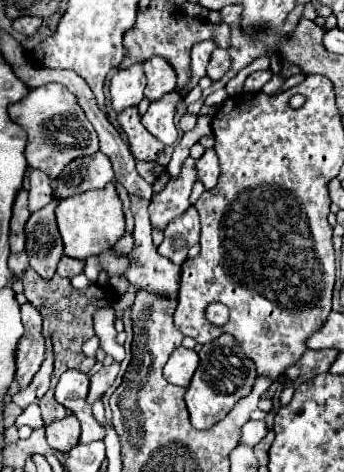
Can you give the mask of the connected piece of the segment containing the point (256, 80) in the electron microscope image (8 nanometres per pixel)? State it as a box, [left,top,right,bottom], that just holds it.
[245,71,271,91]

